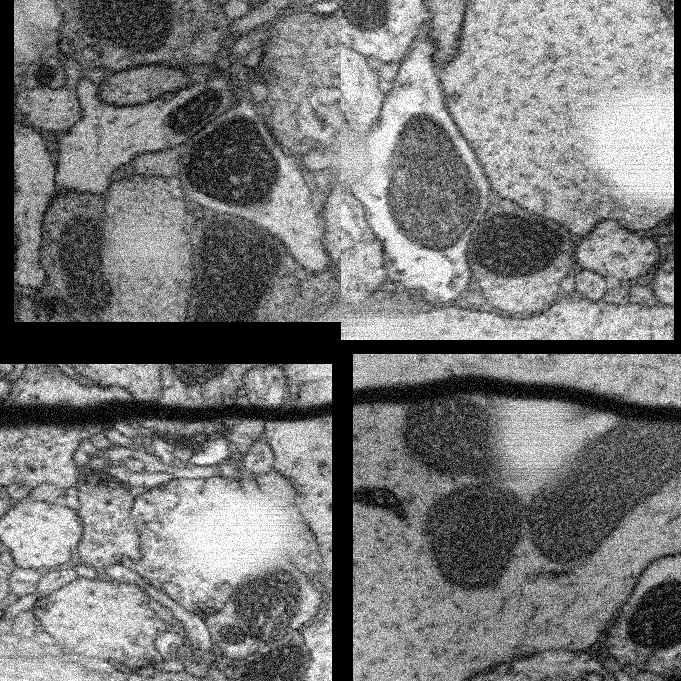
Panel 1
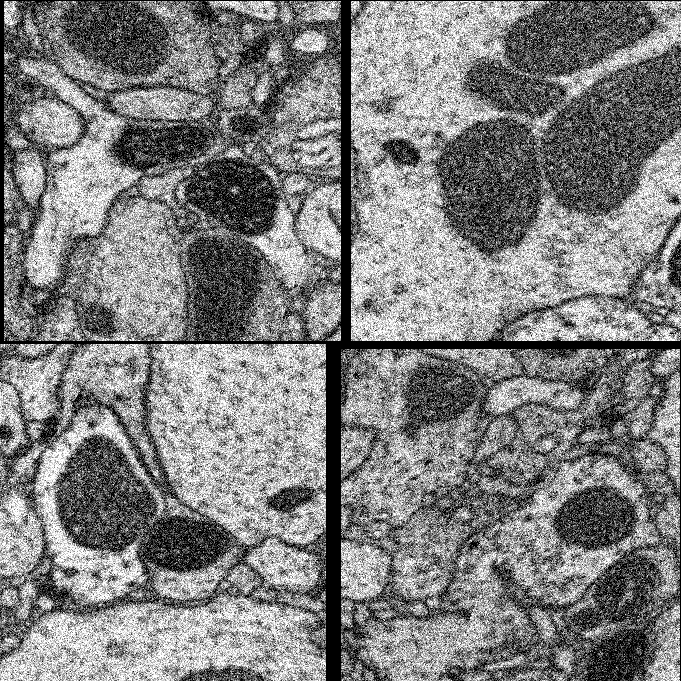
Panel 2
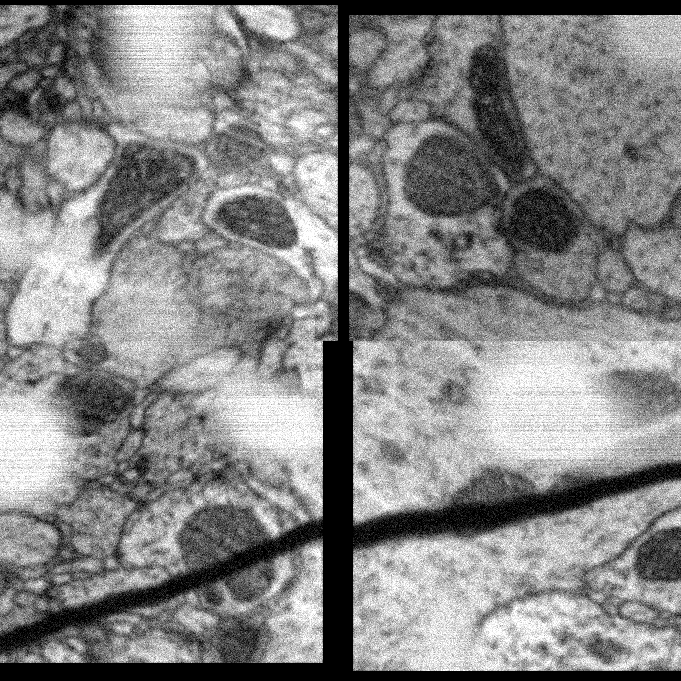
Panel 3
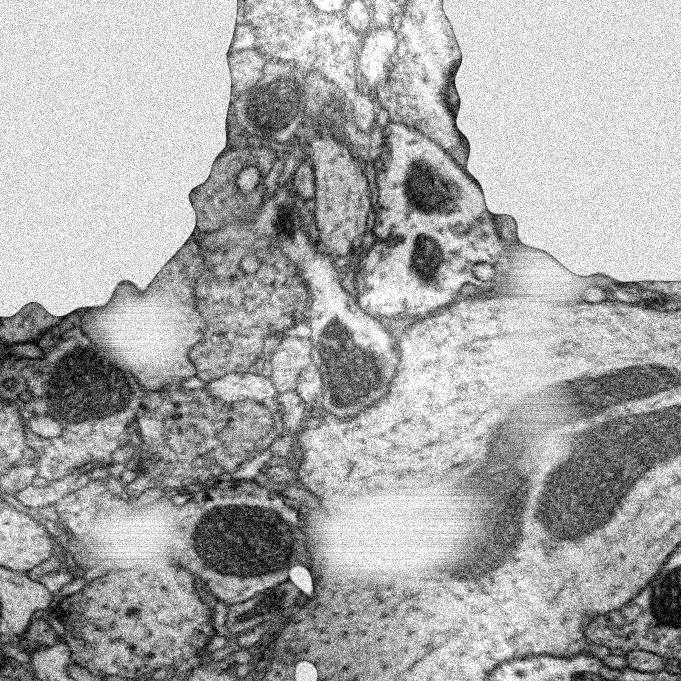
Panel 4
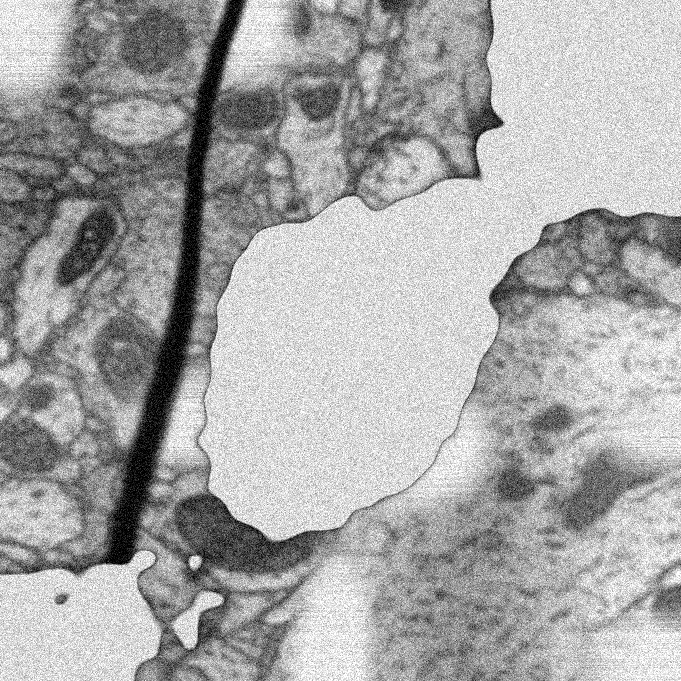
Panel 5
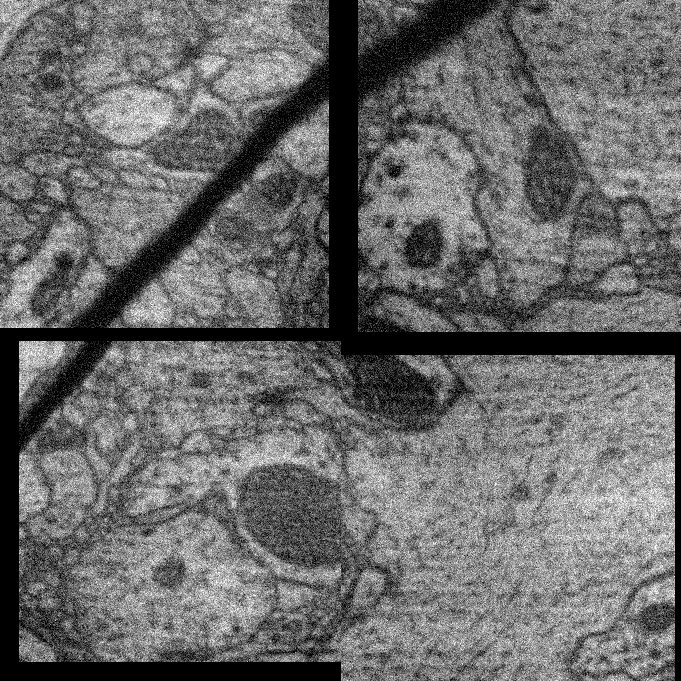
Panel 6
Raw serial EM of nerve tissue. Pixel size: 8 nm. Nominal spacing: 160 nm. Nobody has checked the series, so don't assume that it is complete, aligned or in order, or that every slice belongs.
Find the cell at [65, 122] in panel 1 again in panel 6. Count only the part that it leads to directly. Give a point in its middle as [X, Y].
[123, 116]

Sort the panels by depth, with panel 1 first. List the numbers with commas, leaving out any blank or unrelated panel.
1, 2, 3, 4, 5, 6

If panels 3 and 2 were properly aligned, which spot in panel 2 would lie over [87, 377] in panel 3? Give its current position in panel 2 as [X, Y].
[436, 362]

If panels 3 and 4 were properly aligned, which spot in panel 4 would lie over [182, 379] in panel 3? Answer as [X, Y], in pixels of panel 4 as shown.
[192, 392]

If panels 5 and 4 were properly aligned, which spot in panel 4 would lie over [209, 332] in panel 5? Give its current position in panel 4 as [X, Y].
[240, 369]

